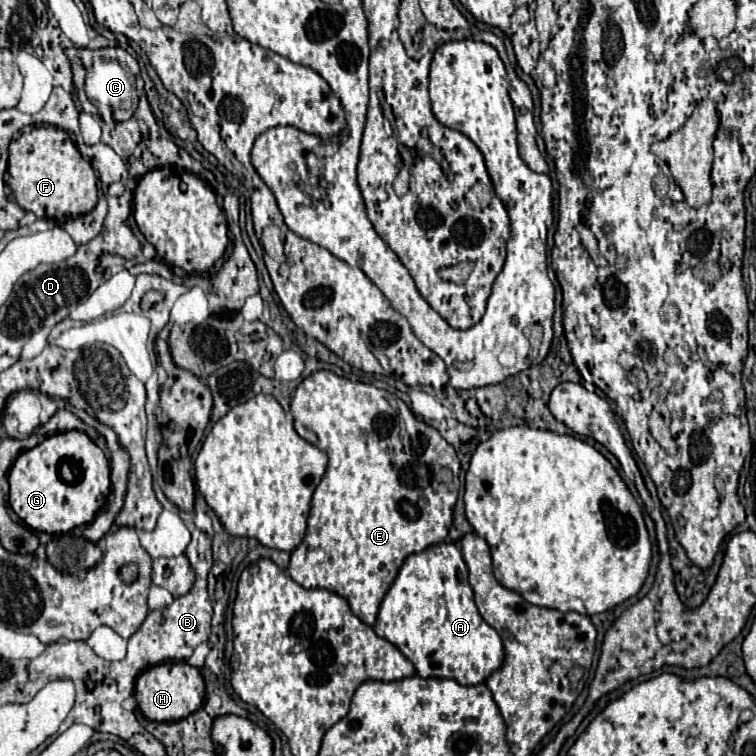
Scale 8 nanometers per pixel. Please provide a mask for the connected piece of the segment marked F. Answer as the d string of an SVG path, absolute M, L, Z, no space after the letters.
M43 125L37 129L31 129L23 133L19 139L13 139L9 143L9 179L7 187L11 189L17 205L25 211L35 213L39 219L45 215L49 219L69 219L75 215L89 213L97 205L97 175L87 159L81 157L73 141L63 129L53 129L51 125Z

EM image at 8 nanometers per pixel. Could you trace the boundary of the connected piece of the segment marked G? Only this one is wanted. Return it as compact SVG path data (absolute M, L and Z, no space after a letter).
M77 431L57 433L47 437L37 447L21 453L9 471L9 505L13 511L35 531L43 531L49 535L69 533L79 525L87 525L95 519L95 515L105 507L107 495L111 493L109 481L109 461L103 451L85 435Z

